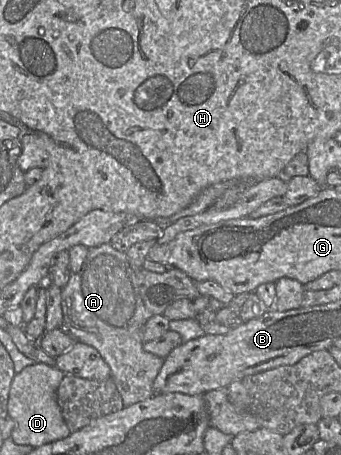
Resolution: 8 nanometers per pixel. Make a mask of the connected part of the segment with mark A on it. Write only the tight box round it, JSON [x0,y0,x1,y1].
[61,243,164,407]

